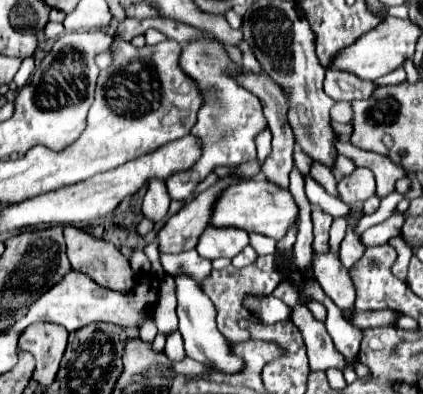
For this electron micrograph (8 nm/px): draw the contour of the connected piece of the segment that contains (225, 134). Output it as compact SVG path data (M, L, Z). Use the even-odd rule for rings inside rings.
M201 31L201 39L189 41L179 55L181 69L201 87L201 93L205 95L205 103L201 105L201 111L197 113L197 123L191 129L191 135L197 135L201 139L201 159L189 171L181 171L181 175L171 175L167 179L167 191L171 199L177 201L187 201L197 185L215 169L221 165L235 167L239 163L257 159L257 147L255 147L255 137L263 133L269 125L263 115L261 101L237 83L237 73L243 71L241 65L231 61L227 55L225 45L213 37L209 31Z

